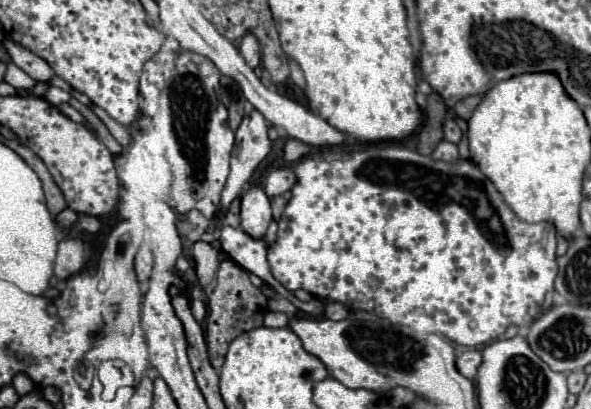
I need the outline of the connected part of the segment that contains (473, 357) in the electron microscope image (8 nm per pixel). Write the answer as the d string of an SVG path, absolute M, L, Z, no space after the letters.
M467 350L467 352L463 352L463 354L457 356L457 362L455 362L457 370L463 376L467 376L469 380L475 380L479 364L481 364L481 352L479 350Z

